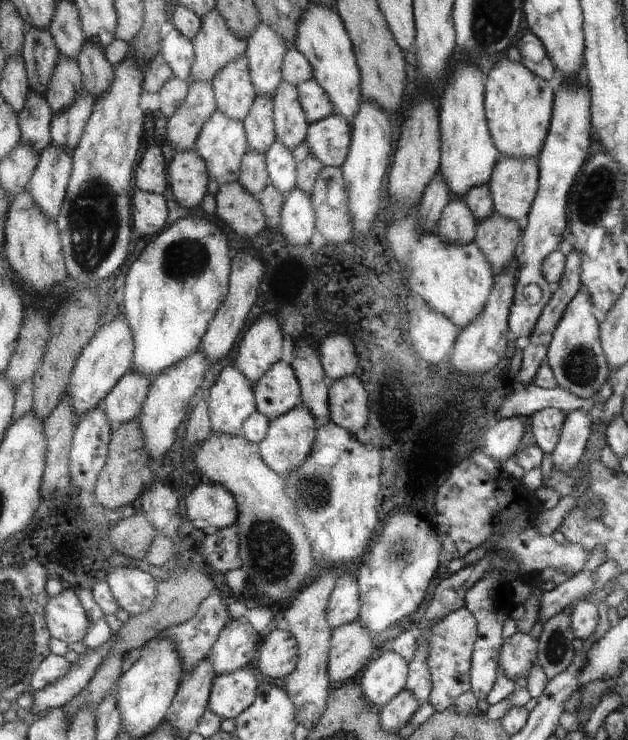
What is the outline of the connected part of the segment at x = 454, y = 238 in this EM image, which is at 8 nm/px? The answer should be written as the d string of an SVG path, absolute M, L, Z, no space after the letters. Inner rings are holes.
M453 195L435 229L450 243L469 244L476 239L477 225L478 220L468 202Z

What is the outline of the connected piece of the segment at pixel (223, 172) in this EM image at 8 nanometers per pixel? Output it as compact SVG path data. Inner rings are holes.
M215 111L212 118L204 124L194 150L205 159L210 180L217 182L219 187L236 183L240 180L244 156L251 150L244 121L233 120L225 113Z

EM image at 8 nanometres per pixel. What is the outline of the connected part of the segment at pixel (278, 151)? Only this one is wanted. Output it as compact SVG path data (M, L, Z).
M277 139L266 152L268 171L273 186L276 186L284 198L297 187L298 170L294 149Z

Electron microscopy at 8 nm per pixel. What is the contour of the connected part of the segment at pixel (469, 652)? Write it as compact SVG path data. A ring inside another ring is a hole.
M467 607L452 612L434 627L430 648L430 669L433 681L430 704L435 711L448 711L461 694L471 690L472 662L477 637L478 622L476 616L473 616Z

